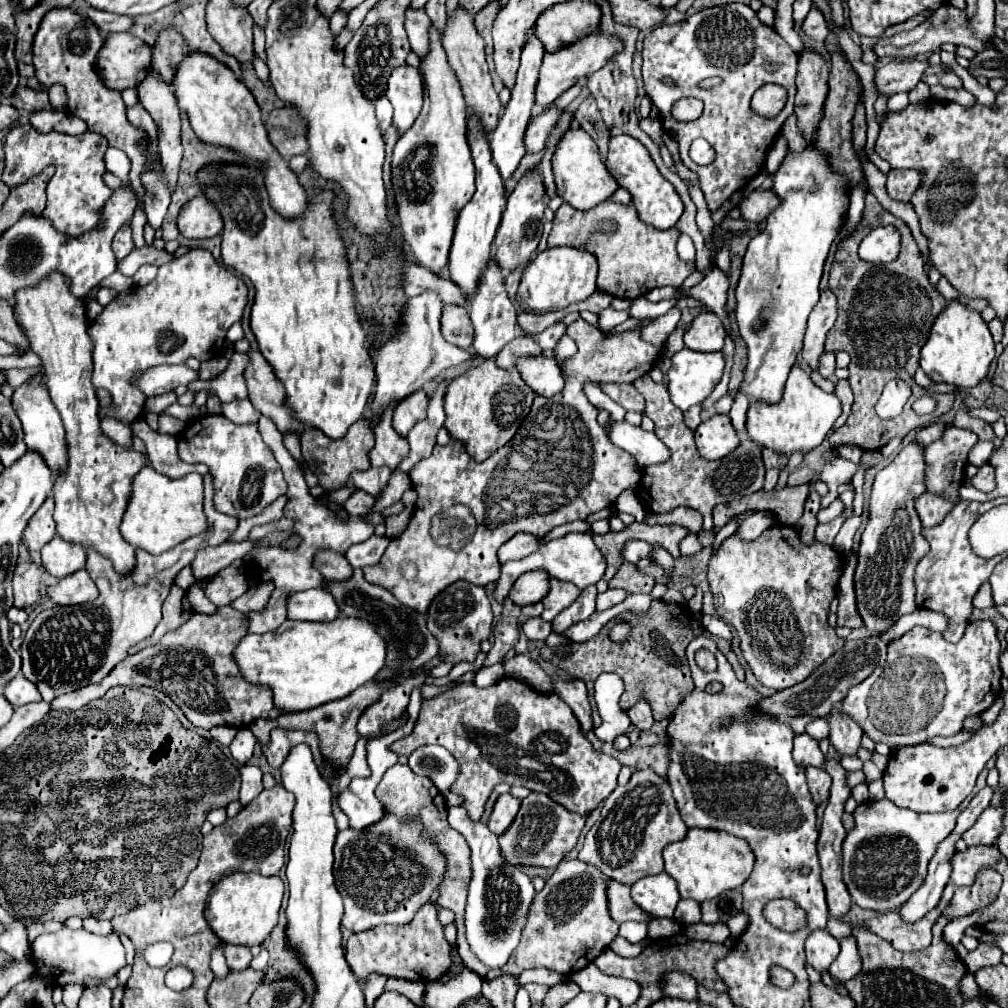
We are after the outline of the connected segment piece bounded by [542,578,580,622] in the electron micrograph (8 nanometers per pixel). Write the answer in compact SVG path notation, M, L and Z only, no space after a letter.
M550 578L550 592L542 600L542 604L544 604L542 618L546 622L552 622L552 618L558 612L562 612L566 606L570 606L578 598L578 594L580 594L580 590L574 584L562 582L562 580L556 580L556 578Z

